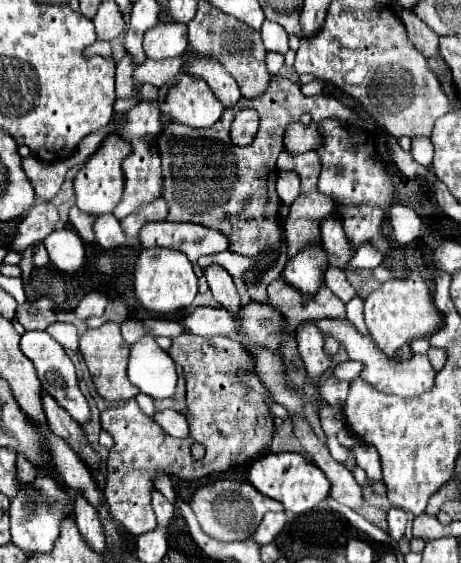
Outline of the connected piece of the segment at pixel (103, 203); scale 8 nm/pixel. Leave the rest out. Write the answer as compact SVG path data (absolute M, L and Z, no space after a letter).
M108 135L102 143L102 147L88 159L88 163L82 165L82 169L74 177L74 191L76 191L76 205L94 215L112 213L116 203L120 201L122 187L124 187L124 173L122 173L122 159L128 155L128 143L124 139L116 139L114 135Z

